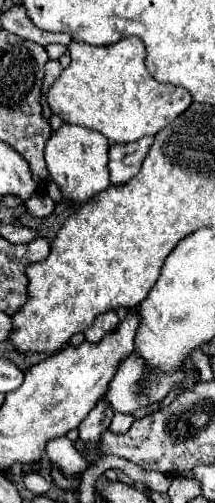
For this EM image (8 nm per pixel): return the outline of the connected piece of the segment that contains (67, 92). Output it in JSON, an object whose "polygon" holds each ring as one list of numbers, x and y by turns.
{"polygon":[[124,37,104,47,72,41,68,53,72,63,50,87,48,105,64,123,100,131,110,143,132,143,146,135,156,135,192,103,184,87,158,83,148,73,144,65,146,49,138,37]]}

